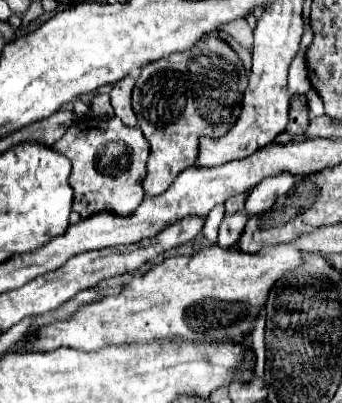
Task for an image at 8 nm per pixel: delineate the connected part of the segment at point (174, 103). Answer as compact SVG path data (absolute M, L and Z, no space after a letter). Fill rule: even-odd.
M211 41L211 49L191 49L185 53L169 55L159 59L157 63L149 63L143 67L135 89L133 89L133 111L139 119L139 129L143 131L151 153L147 161L147 177L143 181L143 189L149 197L161 195L169 183L185 169L195 165L199 155L199 137L205 127L201 123L235 123L241 113L241 99L247 87L247 71L237 57L237 53L225 41Z

